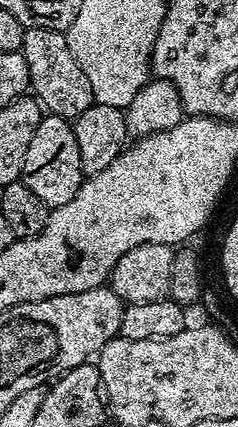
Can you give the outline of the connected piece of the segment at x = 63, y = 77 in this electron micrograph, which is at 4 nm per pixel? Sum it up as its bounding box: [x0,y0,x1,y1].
[20,27,92,121]

